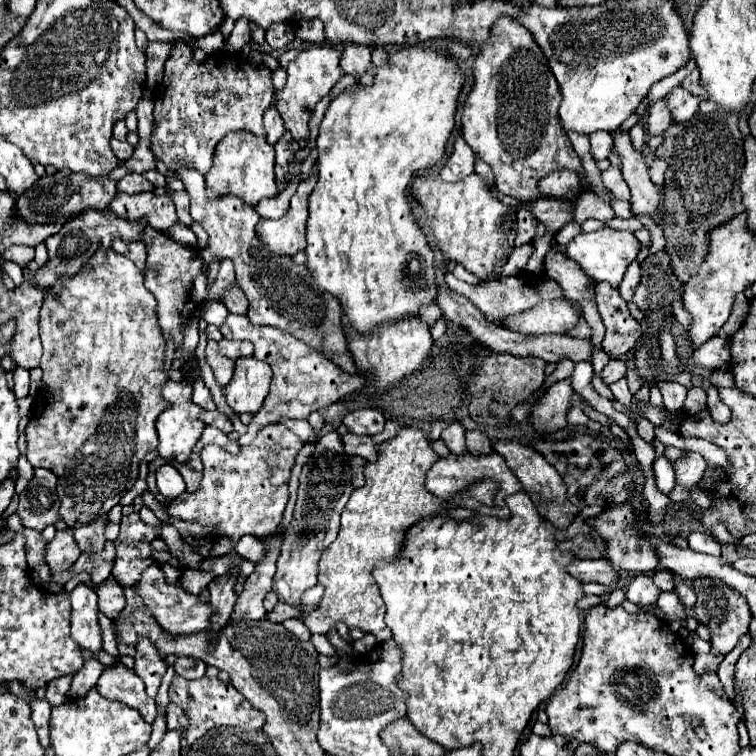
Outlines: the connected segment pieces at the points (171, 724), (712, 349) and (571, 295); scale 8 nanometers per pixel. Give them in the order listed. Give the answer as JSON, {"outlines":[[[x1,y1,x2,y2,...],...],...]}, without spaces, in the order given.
{"outlines":[[[172,702,166,708,166,720,168,720,168,730,176,730,176,728,186,728,188,726,186,714]],[[714,336,714,338,710,338,710,342,706,342,706,346,700,346,692,354,688,366,702,366,708,370,718,370,718,368,724,368,728,362,730,362,728,342]],[[548,250,544,258,544,266,546,266,546,274,560,284,566,300,582,308,584,318,592,330,590,346,594,346,594,354,590,362,594,366,594,372,600,374,606,362,610,360,610,356,600,346,604,338,604,324,600,320,598,308,594,306,594,292,590,292,590,286,594,286,594,280,588,274,584,274,584,270,574,260,566,258,564,254,558,254,556,250]]]}

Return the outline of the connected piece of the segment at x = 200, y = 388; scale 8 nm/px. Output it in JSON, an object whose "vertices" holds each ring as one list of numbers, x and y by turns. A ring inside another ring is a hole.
{"vertices":[[198,378,198,380,194,382,194,402,196,402,198,406,202,406,204,410,216,410,216,404,214,404,214,400,212,400,212,394,210,394,210,390,204,386,202,378]]}

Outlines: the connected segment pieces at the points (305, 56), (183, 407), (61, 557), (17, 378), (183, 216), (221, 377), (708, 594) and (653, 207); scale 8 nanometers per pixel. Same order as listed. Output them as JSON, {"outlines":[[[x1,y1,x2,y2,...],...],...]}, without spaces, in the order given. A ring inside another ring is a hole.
{"outlines":[[[310,46,298,54,296,60,288,64,288,82,284,84,282,90,274,92,272,106,280,112,284,120,284,128,290,130,294,140,300,144,300,148,306,148,310,140,310,130,308,130,308,120,314,112,314,106,330,92,330,88,344,76,340,70,340,50,332,46]],[[168,380,164,384,164,390,162,390,162,398,166,402,170,402,170,408,164,410,156,422,156,430,158,430,158,436,160,436,160,444,158,444,158,454,166,460,172,460,172,462,186,462,192,454,192,448,194,444,198,442,202,430,204,430,204,422,200,418,200,414,204,412,202,408,198,408,194,402,192,402,192,384,182,380,182,382,174,382,174,380]],[[68,528,68,530,58,530,54,540,46,544,44,560,50,566,50,572,56,574,74,566,78,556,80,556,80,548,74,542,74,532]],[[16,366,14,368,14,394,16,394,16,398,28,396,28,384,30,384,28,372,24,368]],[[167,187,167,194,175,205,178,221,186,226,190,226,193,219,189,212,190,198,188,193,186,191,173,192]],[[208,340,208,346,206,346,206,360,208,364,212,366,214,370,214,378,220,386,226,386,232,378,232,372,234,372,234,360,222,356,218,352,218,342,216,340]],[[696,578,694,592,698,596,698,602,694,606,696,618,712,632,712,652,714,654,730,652,738,644,740,636,748,632,748,624,752,618,748,602,736,590,730,590,730,586,724,586,724,582,710,582,708,578]],[[614,130,610,134,614,138,614,152,620,156,622,162,622,178,632,192,632,212,644,212,654,216,660,206,660,192,650,182,648,166,642,152,632,146,628,130]]]}

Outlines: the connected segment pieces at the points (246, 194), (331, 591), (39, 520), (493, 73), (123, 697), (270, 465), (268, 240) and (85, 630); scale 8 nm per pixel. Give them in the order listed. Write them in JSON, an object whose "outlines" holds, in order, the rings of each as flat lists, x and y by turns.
{"outlines":[[[230,132,218,142,214,164,206,174,206,196,220,198,228,194,238,196,250,206,256,206,262,198,274,198,278,194,274,178,274,146,270,146,266,138,250,132]],[[400,428,398,434,386,440,378,448,378,460,366,464,364,488,352,492,344,512,338,538,322,552,318,582,326,588,324,598,320,600,314,612,306,612,304,624,312,634,328,634,336,622,344,622,348,628,360,628,366,634,374,634,378,642,392,638,390,628,384,624,384,602,380,598,378,586,372,578,374,564,378,560,394,560,402,548,404,536,414,526,414,522,450,510,458,522,476,514,468,508,450,508,444,502,438,502,424,486,426,474,434,462,438,462,426,434,420,428]],[[34,470,34,478,28,482,26,492,20,494,16,514,20,516,22,526,32,530,42,530,44,526,60,520,56,476,50,470]],[[506,16,494,24,490,40,482,44,476,56,472,76,474,76,474,86,468,94,468,100,464,104,464,114,462,114,462,138,474,150,474,154,492,168,496,176,498,192,522,202,546,198,538,190,538,182,554,170,574,170,580,176,582,192,590,190,590,184,582,174,580,156,574,152,562,126,558,126,558,106,562,100,558,82,540,46,534,42,530,32,522,24]],[[120,662,116,668,104,668,96,688,104,698,120,700,120,702,128,704,130,708,138,710,148,724,152,724,158,716,154,698,150,698,146,694,144,684,136,676,136,672,124,668]],[[284,424,264,426,248,446,240,448,238,456,230,456,220,446,206,446,202,450,204,478,200,490,180,494,168,506,170,516,216,526,218,534,228,534,232,538,232,544,244,534,266,536,274,532,289,499,290,470,300,448,302,440]],[[316,164,306,180,300,180,296,194,290,200,288,212,280,220,262,220,258,224,258,236,264,246,274,254,294,256,306,248,306,218,308,218,308,196,318,180]],[[84,584,70,592,72,602,72,638,82,650,98,654,102,650,102,630,98,626,96,592]]]}

